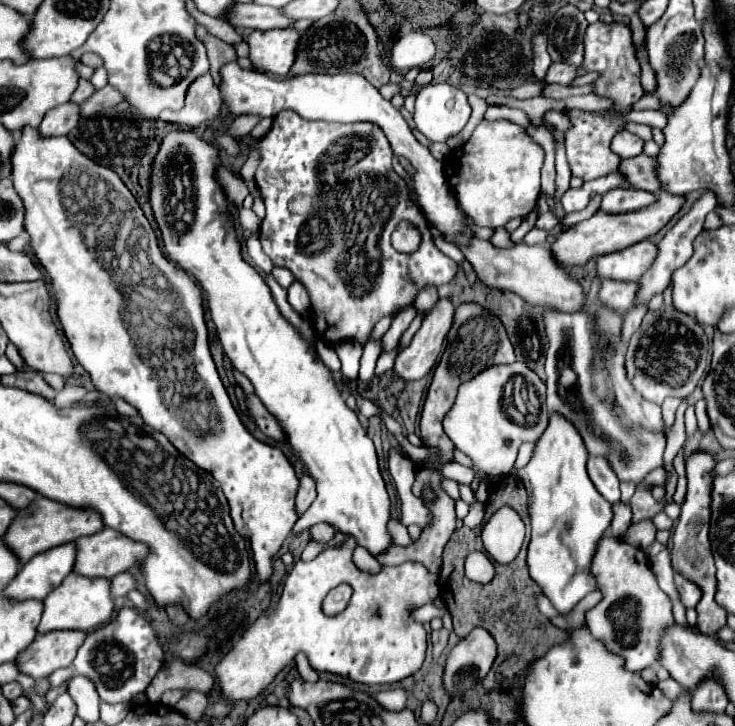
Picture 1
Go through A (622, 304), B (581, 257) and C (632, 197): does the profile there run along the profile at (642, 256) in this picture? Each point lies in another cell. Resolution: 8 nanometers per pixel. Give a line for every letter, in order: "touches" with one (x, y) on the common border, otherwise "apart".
A: touches (621, 280)
B: touches (624, 248)
C: apart

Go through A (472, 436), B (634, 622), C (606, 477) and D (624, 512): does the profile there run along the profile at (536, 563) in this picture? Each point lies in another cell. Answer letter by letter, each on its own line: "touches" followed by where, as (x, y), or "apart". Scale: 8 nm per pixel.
A: touches (541, 433)
B: touches (591, 561)
C: touches (594, 484)
D: touches (611, 519)

